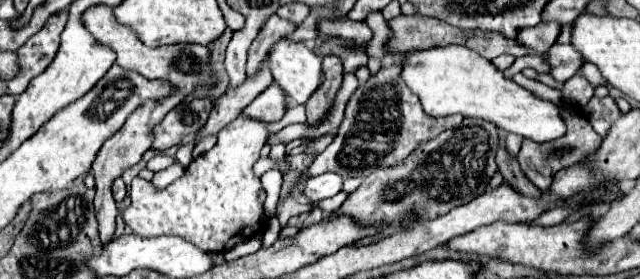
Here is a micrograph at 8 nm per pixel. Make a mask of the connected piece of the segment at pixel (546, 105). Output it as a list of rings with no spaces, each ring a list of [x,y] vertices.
[[[459,45],[407,53],[401,77],[407,87],[415,95],[419,95],[423,111],[431,117],[443,117],[453,113],[461,113],[465,117],[479,117],[495,123],[507,133],[519,133],[537,143],[555,141],[567,131],[555,103],[535,97],[513,79],[507,79],[489,59],[483,59],[475,51]]]

